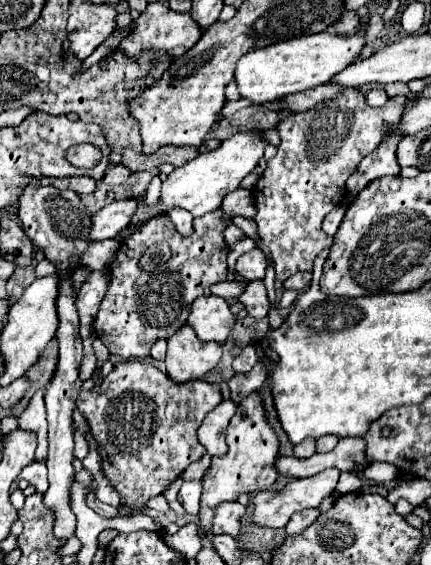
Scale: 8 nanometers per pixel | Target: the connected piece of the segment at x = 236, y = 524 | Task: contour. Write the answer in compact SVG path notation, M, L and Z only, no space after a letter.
M225 502L219 504L219 508L215 510L215 520L213 520L213 528L211 534L229 534L233 538L241 536L241 518L245 516L245 506L241 506L239 502Z

